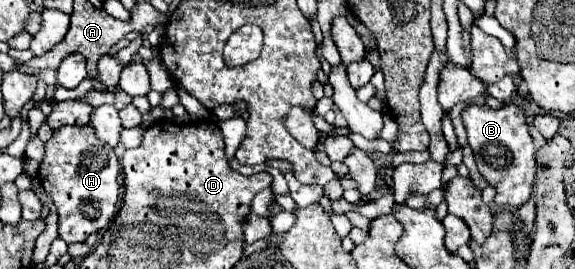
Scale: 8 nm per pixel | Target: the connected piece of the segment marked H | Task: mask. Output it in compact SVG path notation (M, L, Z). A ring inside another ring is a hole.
M63 126L63 128L55 130L51 140L45 142L45 160L41 162L39 174L49 176L49 184L45 184L43 190L53 200L53 204L57 208L59 238L63 238L67 244L85 242L91 232L103 230L111 222L111 218L115 216L117 204L121 202L121 196L123 196L121 164L113 152L113 148L95 138L91 126ZM69 158L75 158L75 162L69 164Z

